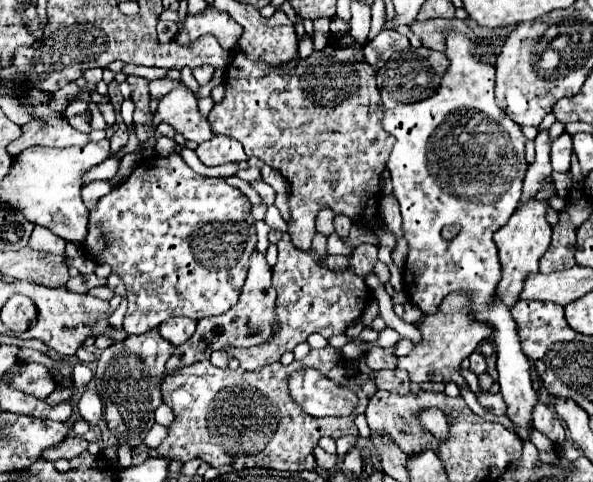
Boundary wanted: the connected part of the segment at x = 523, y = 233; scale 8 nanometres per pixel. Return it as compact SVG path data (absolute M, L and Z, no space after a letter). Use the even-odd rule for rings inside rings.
M545 177L541 181L539 191L547 191L547 199L537 199L531 197L525 203L519 203L517 211L511 215L511 219L507 221L507 225L503 225L499 231L495 231L493 241L499 247L499 261L503 267L503 277L499 281L497 287L497 295L499 299L503 299L509 307L513 307L519 299L517 295L523 289L523 281L529 273L537 273L537 261L539 257L547 251L549 243L551 243L551 225L547 223L547 209L549 209L549 201L551 197L557 193L555 183L551 177Z

